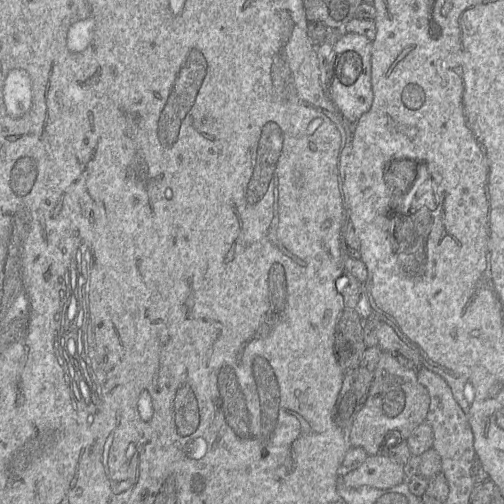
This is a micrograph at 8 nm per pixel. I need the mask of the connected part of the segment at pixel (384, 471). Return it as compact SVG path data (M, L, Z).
M385 453L369 455L358 468L341 476L342 485L350 488L370 486L387 489L406 482L402 464L391 460Z

